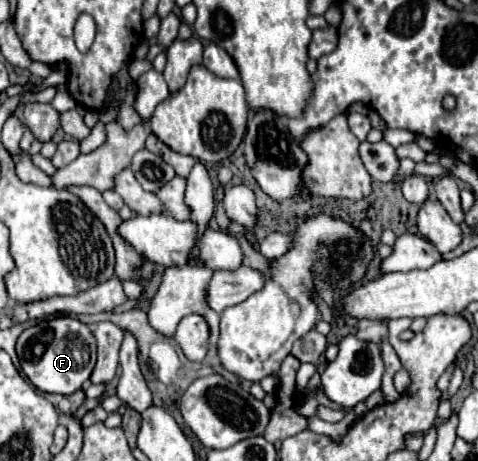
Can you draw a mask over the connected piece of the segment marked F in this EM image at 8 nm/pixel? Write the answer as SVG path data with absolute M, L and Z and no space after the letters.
M60 316L48 322L44 320L32 328L26 328L16 342L16 354L20 358L24 374L38 390L68 396L80 390L94 370L96 338L90 332L90 328L80 320L70 316Z

